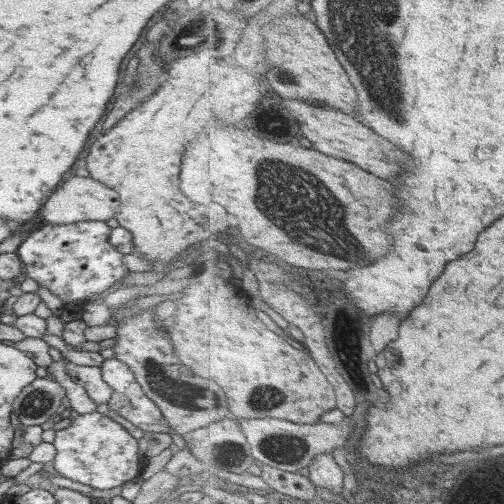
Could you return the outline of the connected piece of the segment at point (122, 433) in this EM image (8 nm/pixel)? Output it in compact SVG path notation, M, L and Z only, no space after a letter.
M96 411L73 415L66 428L54 432L51 443L56 450L53 466L58 476L97 490L109 490L138 476L143 462L137 458L137 442L108 415Z

